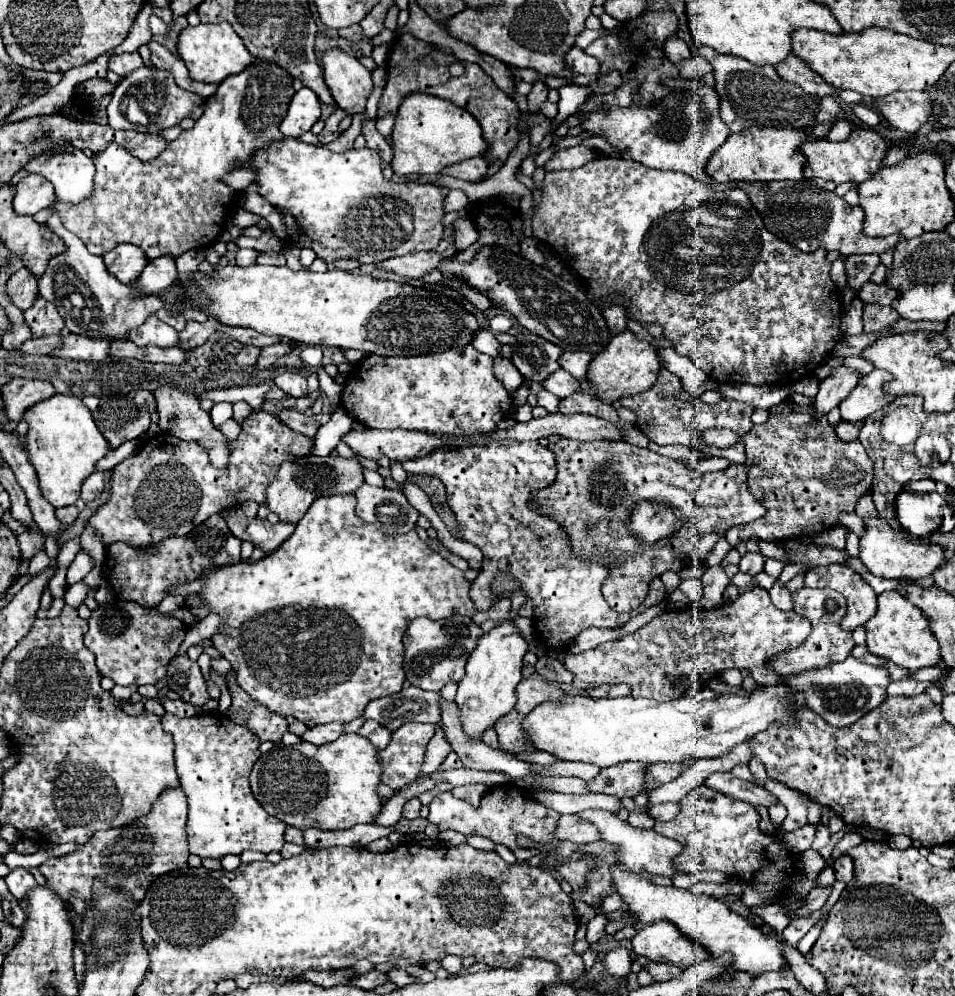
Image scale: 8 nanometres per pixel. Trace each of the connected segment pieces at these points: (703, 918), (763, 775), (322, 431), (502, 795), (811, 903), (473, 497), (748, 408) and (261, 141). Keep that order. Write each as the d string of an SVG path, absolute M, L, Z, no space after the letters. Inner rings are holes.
M623 866L611 868L617 894L625 900L629 906L629 912L637 914L639 922L657 922L657 920L669 920L673 922L685 936L697 940L705 948L713 952L713 956L721 956L727 952L733 952L733 970L745 970L753 974L763 972L777 972L785 968L785 958L781 954L781 948L777 944L775 936L765 936L761 930L757 930L753 924L749 924L739 914L731 912L721 900L711 896L697 896L691 890L681 888L665 888L665 886L653 886L651 878L647 874L635 874L627 872Z
M752 757L749 762L749 768L755 780L757 780L760 785L763 785L763 783L767 779L767 773L764 765L757 758Z
M337 410L335 414L331 414L331 420L327 424L323 424L315 436L315 448L313 454L317 456L329 456L331 450L339 444L339 440L349 432L353 420L345 414L345 410Z
M498 785L483 794L477 808L465 800L455 798L451 792L441 792L431 800L427 820L431 824L435 824L439 830L455 830L455 832L461 832L465 836L485 836L485 838L493 840L495 844L509 848L517 860L527 860L531 856L537 856L541 850L517 848L517 844L515 844L517 834L525 834L539 844L547 844L547 848L549 848L547 856L555 856L557 842L561 842L555 838L555 828L557 828L559 816L561 814L557 814L555 810L541 806L541 802L537 802L531 794L527 794L527 790L512 788L510 785Z
M819 886L813 888L807 894L807 898L805 898L805 906L801 910L797 910L797 914L793 914L793 920L795 918L809 918L809 916L813 916L827 902L829 894L831 894L831 888L819 888Z
M499 440L499 442L491 442L487 446L463 446L461 450L433 452L431 456L417 458L417 460L403 460L401 464L409 474L433 474L433 476L441 478L441 482L447 488L447 504L453 510L455 520L459 524L459 538L477 546L479 550L483 550L485 566L481 566L481 572L479 572L477 580L471 584L471 592L469 592L475 608L479 612L485 612L485 610L489 610L489 606L495 600L509 598L511 592L509 594L493 594L493 590L489 590L489 586L493 584L493 574L513 574L513 578L517 578L519 590L533 602L533 618L531 620L533 620L533 628L537 634L537 636L533 636L533 640L541 648L565 652L567 650L565 646L569 646L577 638L579 632L583 632L591 626L621 628L633 616L643 612L645 608L665 600L665 596L667 596L665 586L663 586L661 578L655 578L649 584L647 598L643 600L643 604L637 610L633 610L629 614L615 612L605 602L605 598L601 594L601 584L609 576L609 568L603 564L583 562L583 560L575 558L571 554L571 544L569 544L565 530L551 518L539 516L537 512L529 510L529 506L527 506L529 498L537 490L547 488L555 482L555 456L549 448L543 448L539 442Z
M661 368L661 374L657 376L657 382L653 384L651 390L647 392L641 392L637 396L627 396L621 400L621 404L629 410L633 410L637 414L637 426L639 430L655 444L659 446L667 446L667 444L685 444L685 446L691 446L695 450L701 450L705 456L719 456L719 458L725 458L733 464L743 464L745 462L745 446L743 444L735 444L733 448L729 450L717 450L717 448L711 448L703 442L703 432L707 428L713 428L713 426L719 426L719 428L729 428L733 430L737 436L745 436L751 428L753 428L753 422L751 422L751 414L755 412L755 408L751 404L745 402L733 402L733 400L721 400L715 405L705 404L705 402L697 402L697 404L691 404L689 400L679 400L675 398L675 394L683 392L681 388L681 380L671 374L669 370Z
M257 58L241 74L229 76L219 84L195 126L169 142L161 156L141 162L121 146L111 144L105 152L93 154L97 168L93 198L79 206L55 202L53 208L67 230L79 236L87 250L97 256L123 242L139 246L149 260L163 254L177 258L187 250L203 250L223 232L227 210L233 206L235 190L219 178L231 172L237 162L247 162L255 148L265 148L271 140L283 138L279 124L287 114L293 94L289 72Z

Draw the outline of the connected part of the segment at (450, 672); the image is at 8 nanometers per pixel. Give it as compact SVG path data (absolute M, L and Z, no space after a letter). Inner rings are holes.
M453 616L447 620L415 618L403 636L403 670L407 674L407 680L417 688L433 692L439 692L447 682L459 682L465 676L465 664L469 660L469 654L475 650L481 632L483 630L467 616Z

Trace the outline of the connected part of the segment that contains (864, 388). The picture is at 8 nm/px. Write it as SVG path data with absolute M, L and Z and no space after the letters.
M873 370L861 376L857 388L839 404L841 420L845 422L859 422L865 420L869 414L881 410L883 406L893 402L891 394L883 392L883 382L891 380L891 374L885 370Z

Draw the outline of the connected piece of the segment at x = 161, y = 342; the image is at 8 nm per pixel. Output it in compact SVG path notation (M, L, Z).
M157 316L147 318L145 324L141 324L139 328L135 328L131 332L131 340L137 346L149 346L149 344L155 344L155 346L161 346L161 348L179 346L177 330L173 330L169 324L161 322Z

